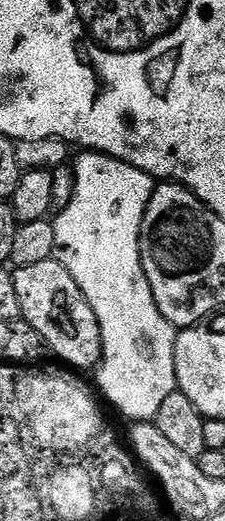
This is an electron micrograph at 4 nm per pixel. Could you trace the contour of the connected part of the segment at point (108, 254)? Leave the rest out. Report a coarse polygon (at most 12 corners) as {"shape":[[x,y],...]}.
{"shape":[[72,164],[56,259],[103,337],[97,383],[133,423],[178,390],[177,331],[141,260],[155,180]]}

